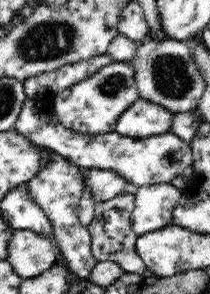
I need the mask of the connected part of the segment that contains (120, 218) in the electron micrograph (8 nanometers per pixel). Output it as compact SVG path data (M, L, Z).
M132 193L119 194L107 201L97 201L94 205L93 219L87 225L91 236L91 252L98 261L117 263L124 273L133 273L143 276L147 267L135 250L135 239L138 235L131 227L131 213L135 205L135 196Z

